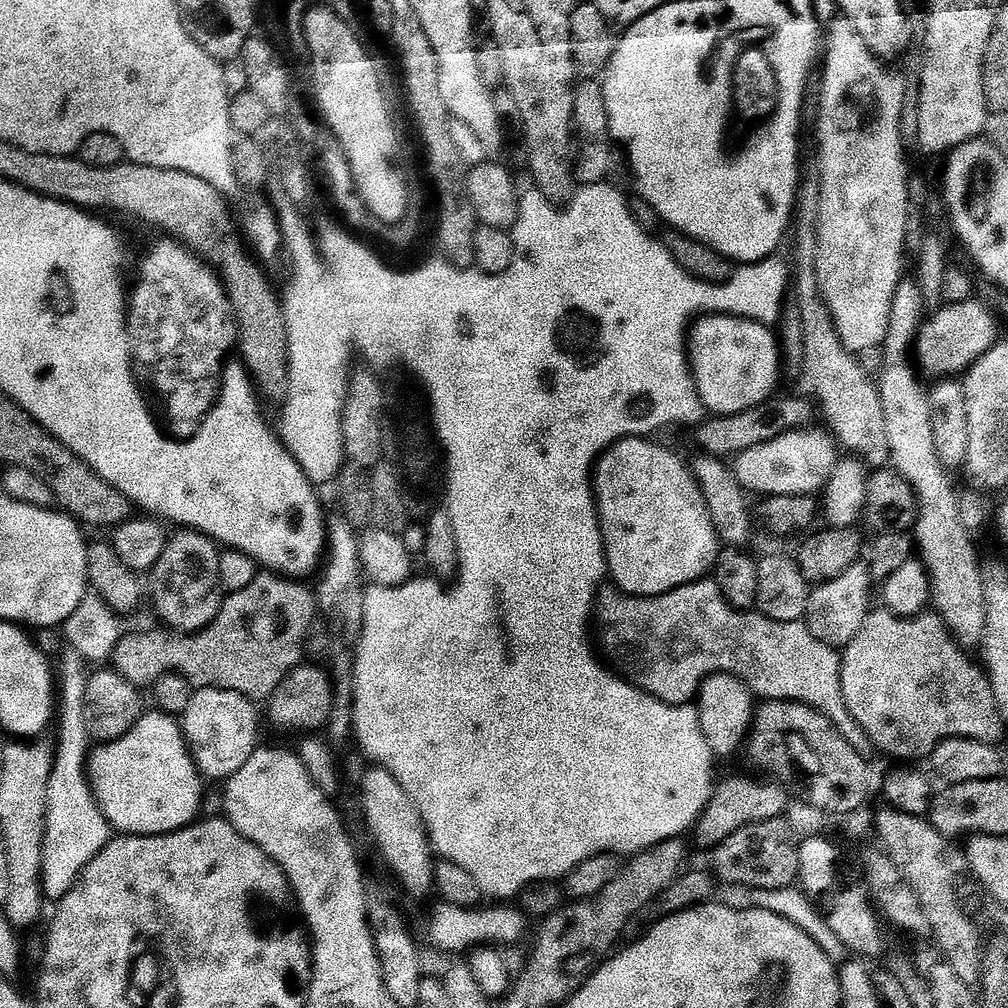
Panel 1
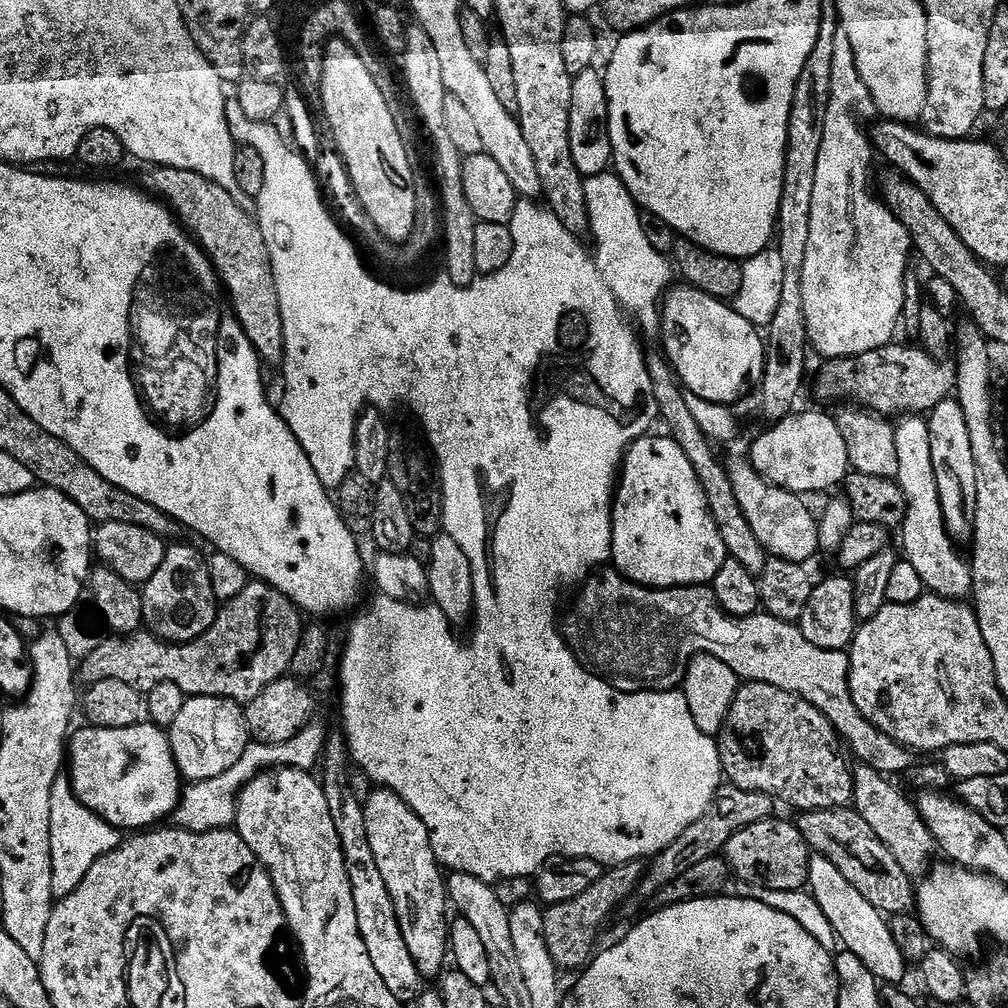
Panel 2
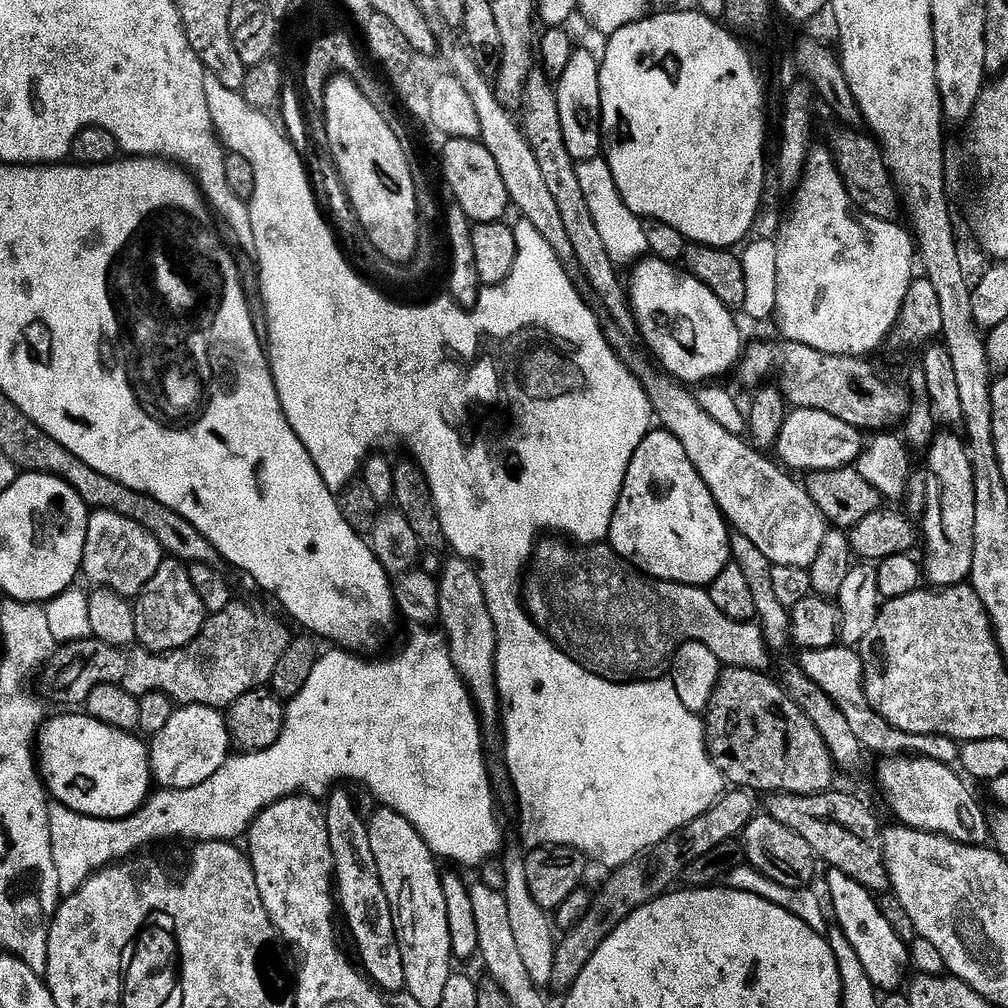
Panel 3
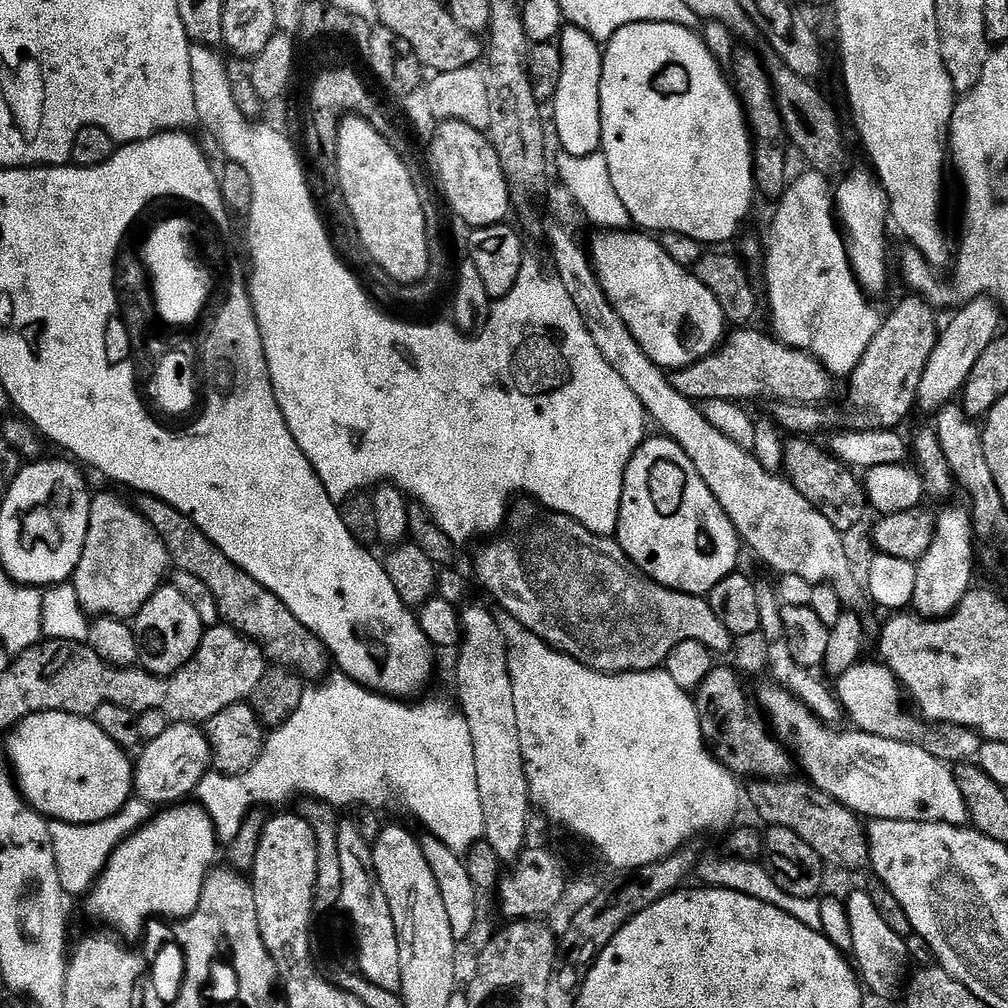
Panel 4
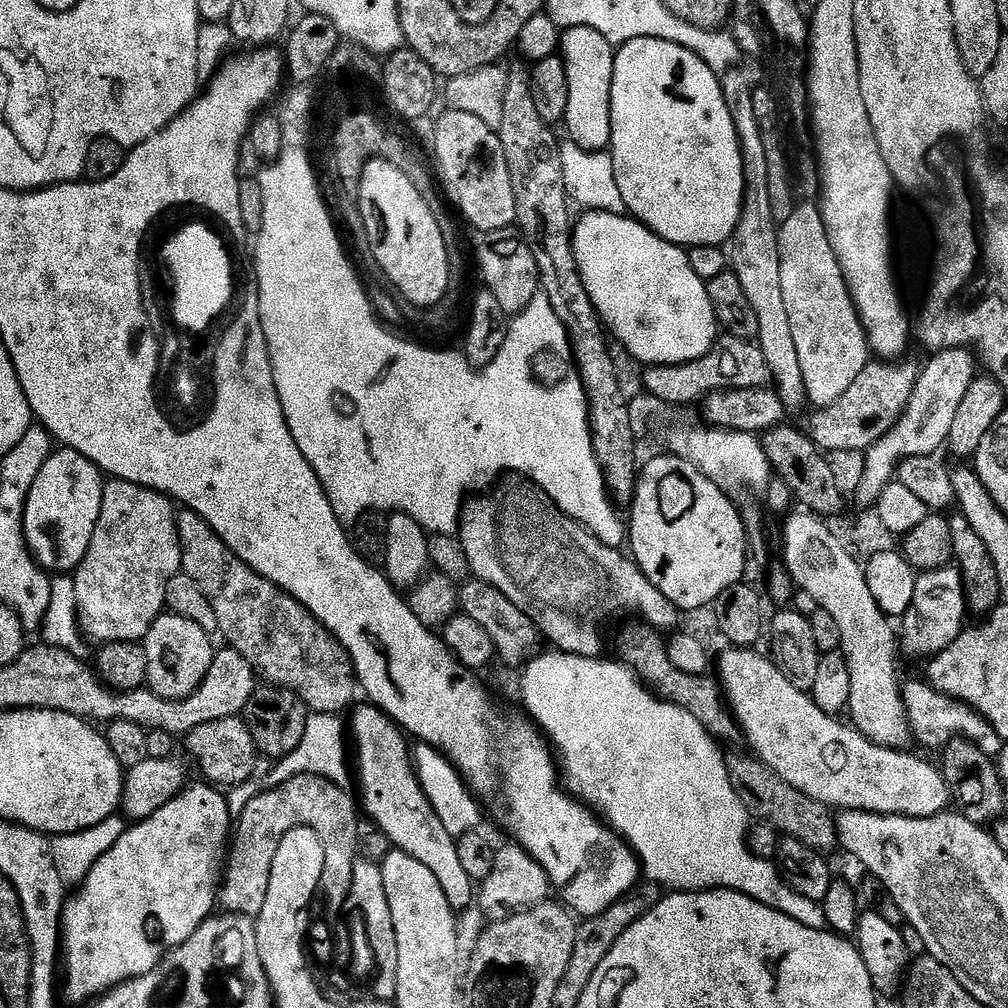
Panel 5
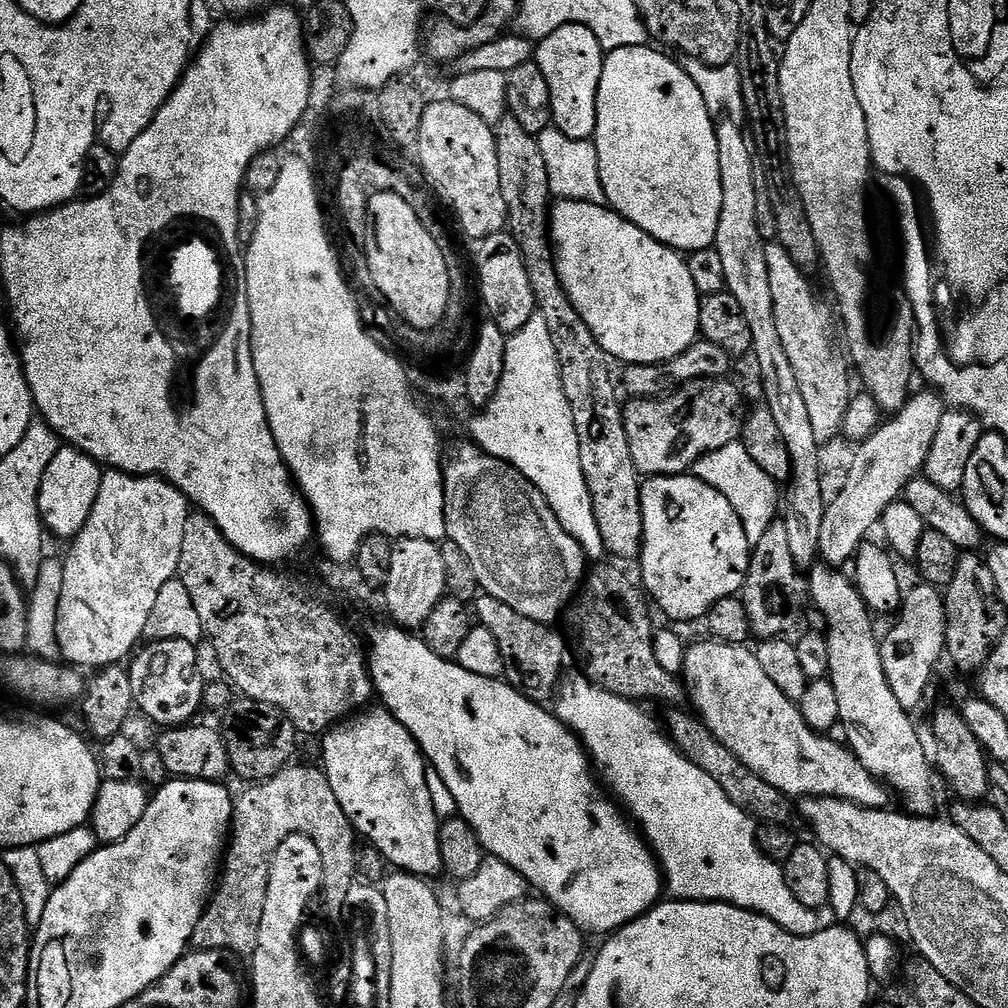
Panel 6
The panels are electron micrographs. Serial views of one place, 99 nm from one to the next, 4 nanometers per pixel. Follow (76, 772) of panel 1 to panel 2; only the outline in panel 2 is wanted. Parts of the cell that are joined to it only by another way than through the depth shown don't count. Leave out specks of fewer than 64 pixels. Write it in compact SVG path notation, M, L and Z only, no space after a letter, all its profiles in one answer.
M60 775L50 790L50 858L52 859L52 899L65 900L86 878L90 866L110 854L122 842L121 829L106 823L97 813L91 812L72 792L72 782Z

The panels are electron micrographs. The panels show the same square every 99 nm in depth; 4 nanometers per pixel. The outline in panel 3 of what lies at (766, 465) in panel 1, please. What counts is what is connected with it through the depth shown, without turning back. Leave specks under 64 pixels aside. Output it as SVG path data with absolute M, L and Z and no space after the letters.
M797 408L787 415L776 454L787 469L797 473L813 474L836 472L838 469L851 467L859 461L863 449L864 440L859 429L822 411Z

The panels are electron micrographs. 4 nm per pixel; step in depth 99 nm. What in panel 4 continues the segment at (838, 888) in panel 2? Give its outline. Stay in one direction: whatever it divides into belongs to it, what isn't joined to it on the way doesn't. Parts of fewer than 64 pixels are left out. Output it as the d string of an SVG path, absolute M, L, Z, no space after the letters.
M854 893L852 897L847 897L846 903L850 918L850 934L854 938L851 955L854 957L859 979L871 995L873 992L874 995L888 1000L899 988L901 991L905 987L906 977L910 972L910 957L905 937L900 937L888 925L888 920L880 913L879 906L866 893Z

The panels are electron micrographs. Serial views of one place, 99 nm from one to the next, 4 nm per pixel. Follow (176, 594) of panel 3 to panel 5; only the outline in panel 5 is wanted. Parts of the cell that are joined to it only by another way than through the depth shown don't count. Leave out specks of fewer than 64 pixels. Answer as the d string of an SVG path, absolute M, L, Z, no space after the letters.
M157 615L149 625L148 632L142 637L144 678L147 687L156 695L178 698L201 679L200 655L207 650L210 636L202 630L202 626L198 626L198 622L190 622L190 618L167 615Z

